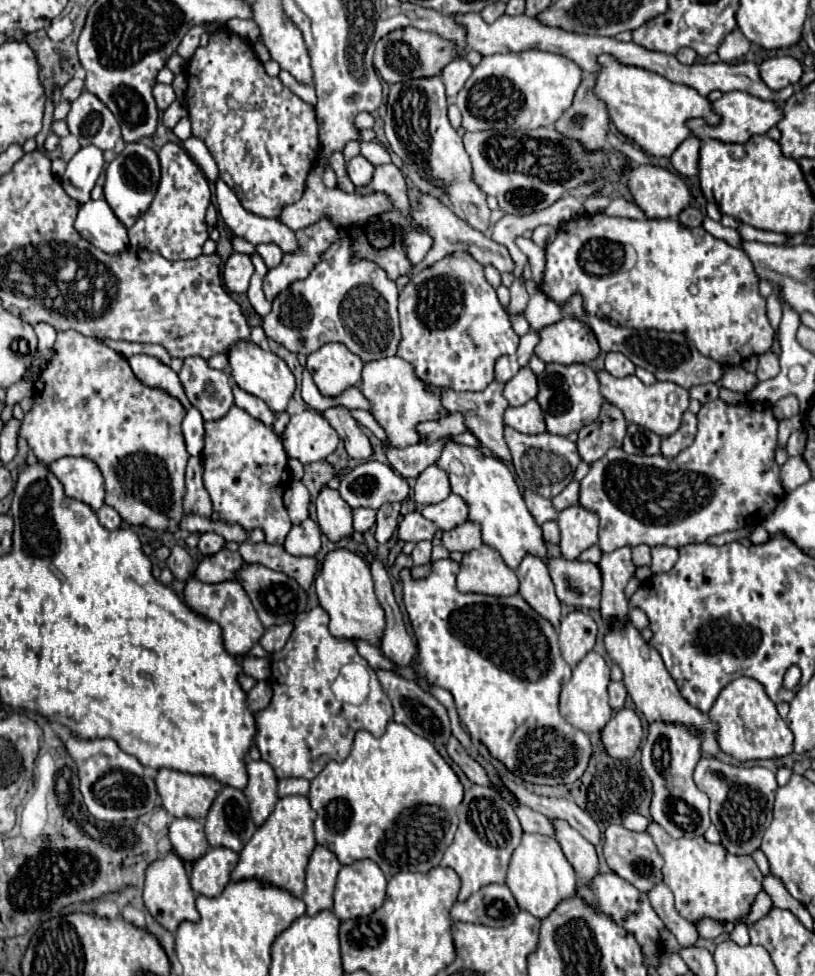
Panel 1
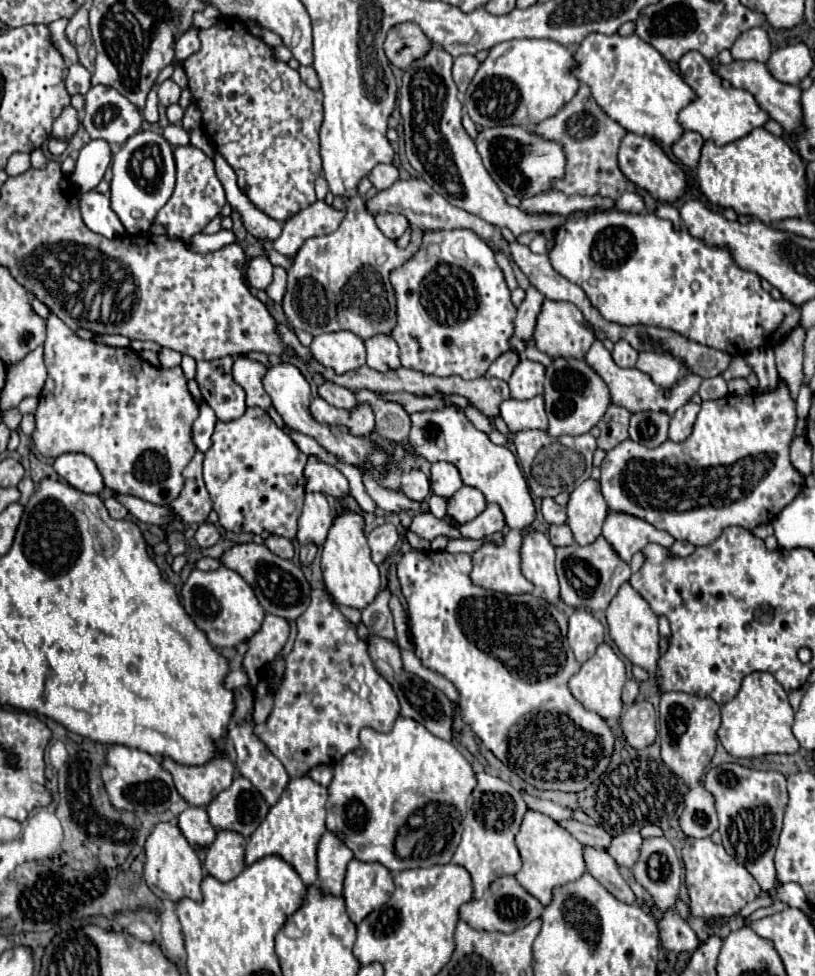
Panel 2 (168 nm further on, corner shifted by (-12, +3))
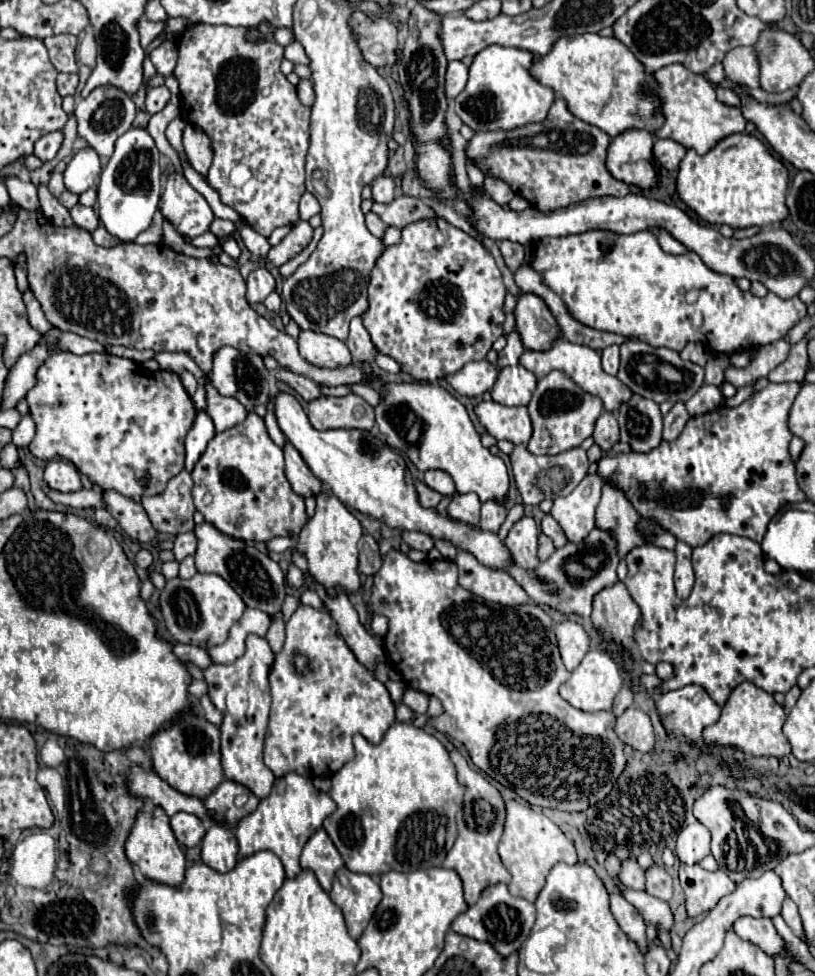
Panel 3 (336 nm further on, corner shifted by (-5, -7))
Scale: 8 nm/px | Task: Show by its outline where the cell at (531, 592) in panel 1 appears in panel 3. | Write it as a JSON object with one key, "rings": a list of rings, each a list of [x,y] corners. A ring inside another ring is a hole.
{"rings":[[[523,516],[521,520],[517,520],[513,524],[513,528],[505,540],[505,546],[509,548],[517,566],[521,566],[525,570],[537,568],[537,564],[539,564],[537,536],[539,536],[539,528],[533,522],[533,518]]]}

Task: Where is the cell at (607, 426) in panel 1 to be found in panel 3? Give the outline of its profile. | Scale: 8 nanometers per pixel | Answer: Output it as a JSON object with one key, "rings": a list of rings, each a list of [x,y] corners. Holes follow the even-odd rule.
{"rings":[[[603,412],[595,424],[595,432],[593,432],[595,444],[603,450],[609,452],[617,442],[619,442],[619,424],[615,414]]]}

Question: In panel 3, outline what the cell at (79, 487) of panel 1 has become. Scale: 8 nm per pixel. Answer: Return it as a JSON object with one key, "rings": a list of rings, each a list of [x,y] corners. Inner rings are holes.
{"rings":[[[51,460],[47,464],[45,482],[57,492],[77,492],[83,488],[77,468],[65,460]]]}

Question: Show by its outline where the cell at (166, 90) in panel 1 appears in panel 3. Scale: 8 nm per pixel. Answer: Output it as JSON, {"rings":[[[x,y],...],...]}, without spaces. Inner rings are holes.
{"rings":[[[159,86],[159,88],[149,88],[147,90],[147,112],[149,114],[157,114],[161,112],[169,102],[169,90],[165,86]]]}

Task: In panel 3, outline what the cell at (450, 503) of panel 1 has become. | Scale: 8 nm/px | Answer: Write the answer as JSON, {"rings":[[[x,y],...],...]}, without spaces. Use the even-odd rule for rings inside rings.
{"rings":[[[455,494],[447,506],[449,518],[463,522],[471,528],[477,526],[479,522],[479,510],[481,510],[481,502],[477,494]]]}

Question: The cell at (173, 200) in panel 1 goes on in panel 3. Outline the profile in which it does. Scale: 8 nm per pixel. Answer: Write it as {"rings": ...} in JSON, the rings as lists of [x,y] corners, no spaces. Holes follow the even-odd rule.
{"rings":[[[171,172],[167,176],[161,194],[161,214],[171,226],[185,238],[195,238],[205,234],[215,220],[215,214],[203,194],[199,194],[181,172]]]}

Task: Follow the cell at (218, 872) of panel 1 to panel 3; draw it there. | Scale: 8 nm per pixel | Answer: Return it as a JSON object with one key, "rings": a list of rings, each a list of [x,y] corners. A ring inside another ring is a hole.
{"rings":[[[213,824],[201,842],[201,862],[209,868],[225,874],[237,864],[237,838],[233,830]]]}

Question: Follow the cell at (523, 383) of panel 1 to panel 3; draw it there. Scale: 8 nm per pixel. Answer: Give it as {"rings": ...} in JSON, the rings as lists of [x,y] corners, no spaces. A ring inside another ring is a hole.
{"rings":[[[521,364],[507,366],[499,372],[499,378],[491,388],[491,398],[503,406],[527,406],[535,384],[535,374],[525,370]]]}

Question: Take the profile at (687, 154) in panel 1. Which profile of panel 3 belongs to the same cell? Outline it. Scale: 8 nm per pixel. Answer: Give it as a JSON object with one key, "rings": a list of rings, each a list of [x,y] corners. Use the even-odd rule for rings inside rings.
{"rings":[[[657,138],[657,140],[655,140],[655,146],[653,146],[653,154],[655,154],[655,160],[657,160],[663,168],[675,172],[675,170],[679,170],[679,164],[681,164],[681,160],[685,158],[687,148],[681,146],[679,142]]]}

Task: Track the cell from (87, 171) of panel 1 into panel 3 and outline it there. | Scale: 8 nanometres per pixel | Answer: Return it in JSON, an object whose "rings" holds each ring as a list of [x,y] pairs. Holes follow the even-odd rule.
{"rings":[[[93,148],[79,150],[65,170],[65,188],[73,194],[83,194],[85,190],[95,186],[95,180],[101,174],[101,162]]]}

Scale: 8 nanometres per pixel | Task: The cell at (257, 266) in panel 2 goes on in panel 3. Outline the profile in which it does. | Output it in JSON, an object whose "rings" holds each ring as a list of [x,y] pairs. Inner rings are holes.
{"rings":[[[257,268],[247,278],[247,300],[249,304],[263,302],[275,290],[275,280],[267,268]]]}

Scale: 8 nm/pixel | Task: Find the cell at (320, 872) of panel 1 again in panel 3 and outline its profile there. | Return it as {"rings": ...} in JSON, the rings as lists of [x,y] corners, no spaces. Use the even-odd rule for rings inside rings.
{"rings":[[[317,830],[309,842],[305,844],[303,848],[303,854],[301,854],[301,868],[303,870],[311,870],[321,888],[325,892],[331,890],[331,884],[333,884],[333,878],[335,878],[335,872],[343,866],[343,858],[341,854],[337,852],[337,848],[333,846],[331,838],[325,834],[325,830]]]}

